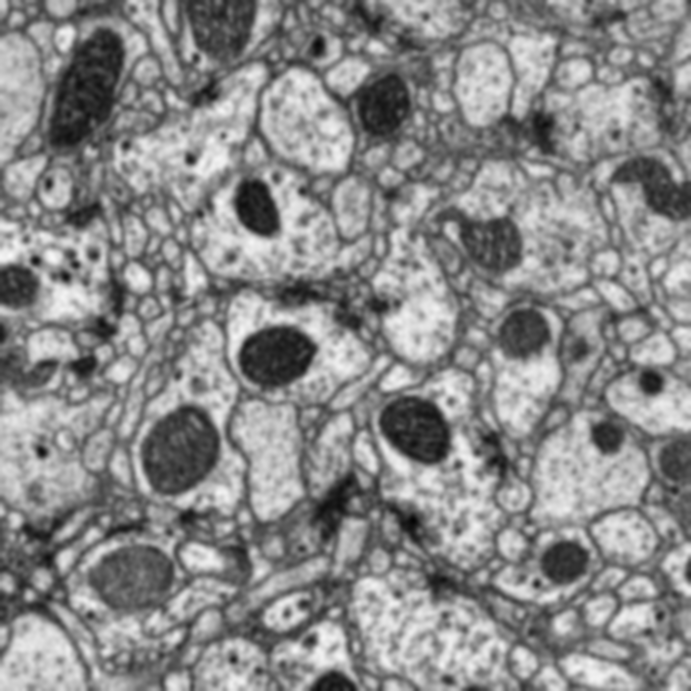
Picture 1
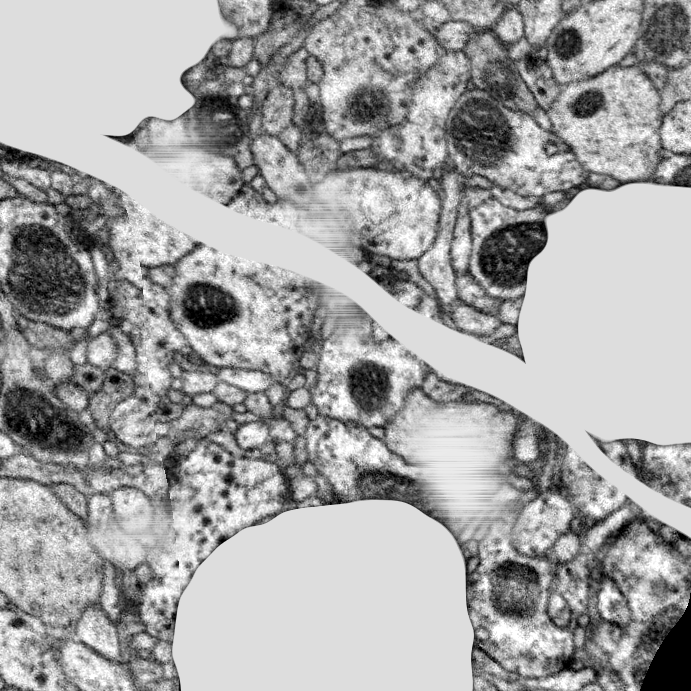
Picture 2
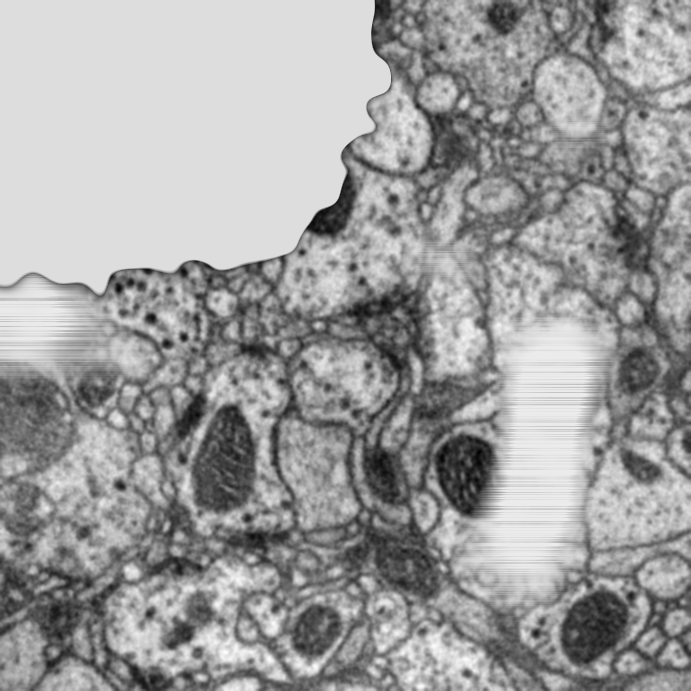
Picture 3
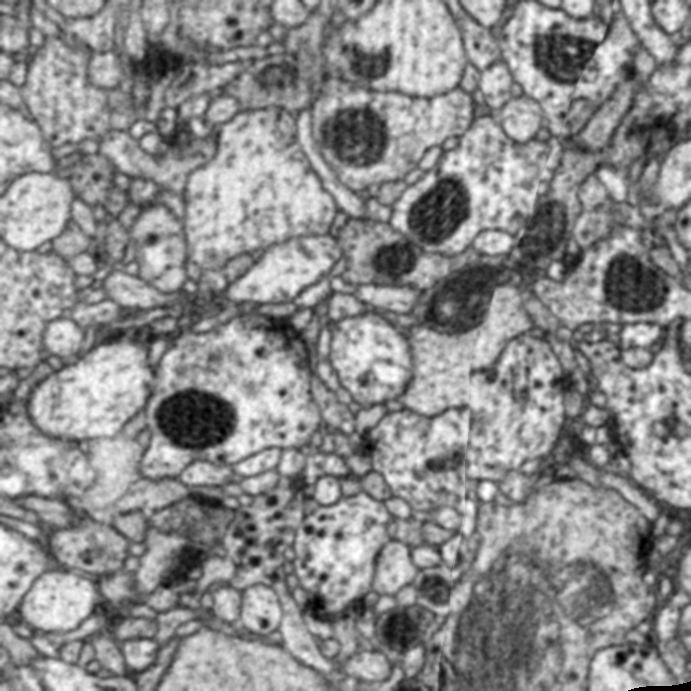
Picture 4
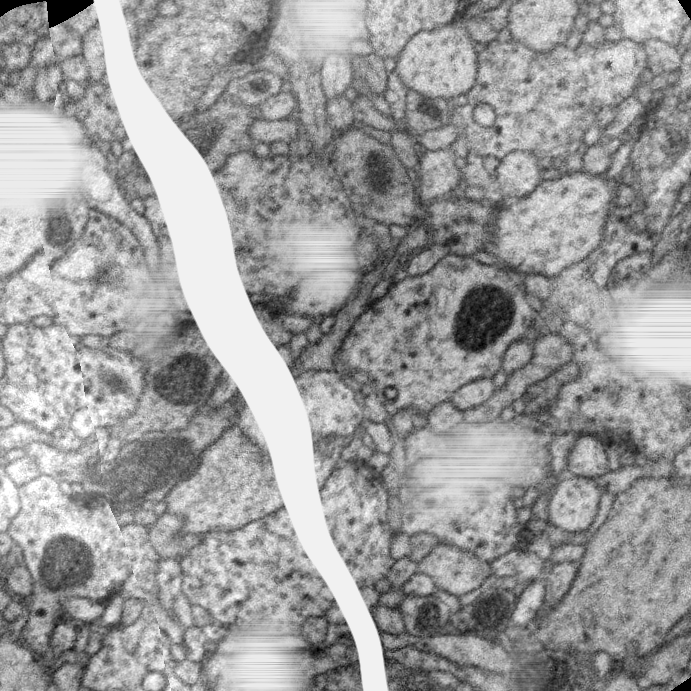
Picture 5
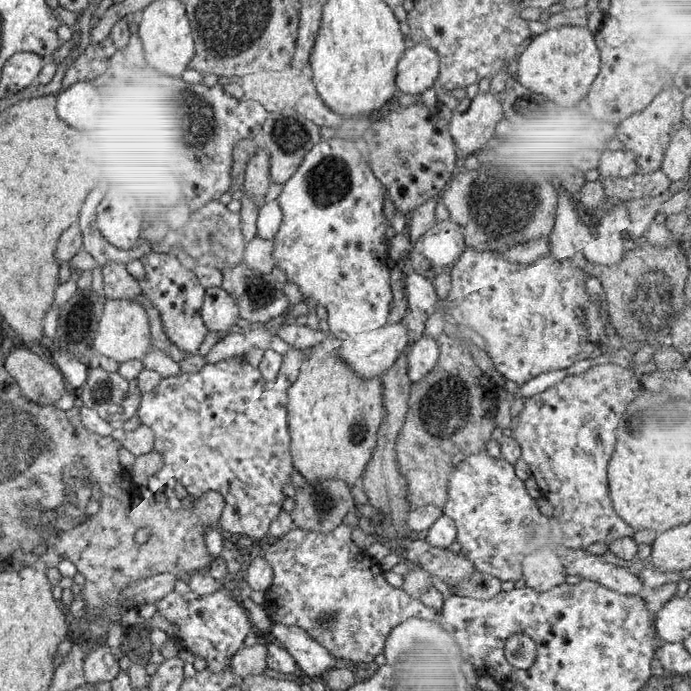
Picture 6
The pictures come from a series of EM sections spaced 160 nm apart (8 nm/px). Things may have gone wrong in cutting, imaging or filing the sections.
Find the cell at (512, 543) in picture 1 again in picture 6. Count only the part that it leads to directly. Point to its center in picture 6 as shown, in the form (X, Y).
(544, 571)

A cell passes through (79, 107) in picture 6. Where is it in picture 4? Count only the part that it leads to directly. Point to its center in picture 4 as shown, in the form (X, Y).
(138, 653)

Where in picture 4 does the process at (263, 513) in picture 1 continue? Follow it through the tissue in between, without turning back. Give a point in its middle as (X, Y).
(454, 369)

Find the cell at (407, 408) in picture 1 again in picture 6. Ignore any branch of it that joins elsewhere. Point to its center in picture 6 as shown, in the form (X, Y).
(499, 525)

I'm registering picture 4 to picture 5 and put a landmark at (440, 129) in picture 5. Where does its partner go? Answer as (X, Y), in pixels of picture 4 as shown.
(69, 259)

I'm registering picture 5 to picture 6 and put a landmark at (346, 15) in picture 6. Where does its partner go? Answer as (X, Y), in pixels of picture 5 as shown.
(612, 204)

